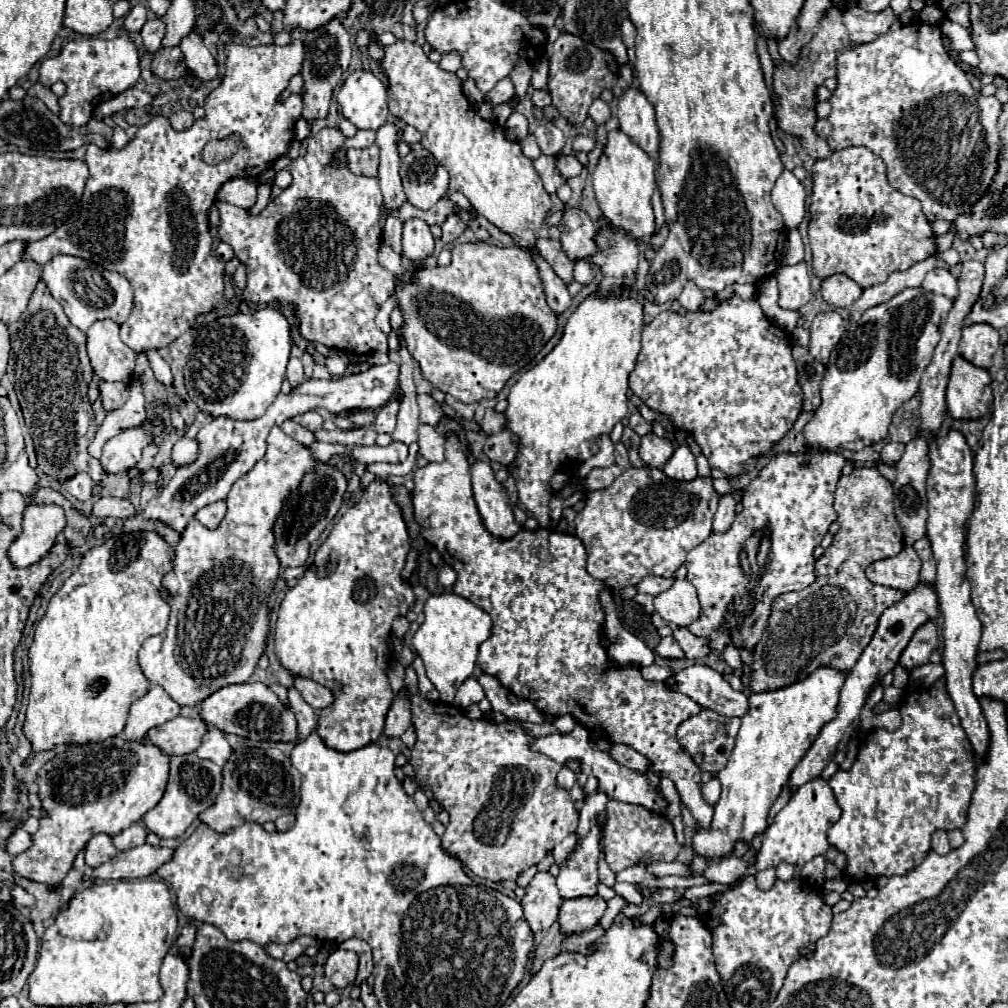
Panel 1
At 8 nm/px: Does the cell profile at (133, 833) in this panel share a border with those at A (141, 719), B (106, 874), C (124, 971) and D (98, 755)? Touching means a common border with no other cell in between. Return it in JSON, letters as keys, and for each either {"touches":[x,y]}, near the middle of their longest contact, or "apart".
{"A":"apart","B":{"touches":[133,847]},"C":"apart","D":{"touches":[125,828]}}

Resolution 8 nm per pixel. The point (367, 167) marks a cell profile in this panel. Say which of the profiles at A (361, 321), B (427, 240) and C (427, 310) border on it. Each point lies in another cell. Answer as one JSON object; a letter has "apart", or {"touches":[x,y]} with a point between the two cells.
{"A":{"touches":[358,174]},"B":"apart","C":"apart"}

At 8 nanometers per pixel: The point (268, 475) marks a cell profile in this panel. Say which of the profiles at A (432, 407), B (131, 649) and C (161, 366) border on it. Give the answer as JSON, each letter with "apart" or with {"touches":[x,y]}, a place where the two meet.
{"A":"apart","B":{"touches":[166,624]},"C":"apart"}

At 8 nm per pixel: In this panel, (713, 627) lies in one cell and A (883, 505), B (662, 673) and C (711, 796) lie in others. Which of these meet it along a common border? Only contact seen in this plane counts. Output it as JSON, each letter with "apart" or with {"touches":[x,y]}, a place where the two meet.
{"A":{"touches":[781,594]},"B":"apart","C":"apart"}

